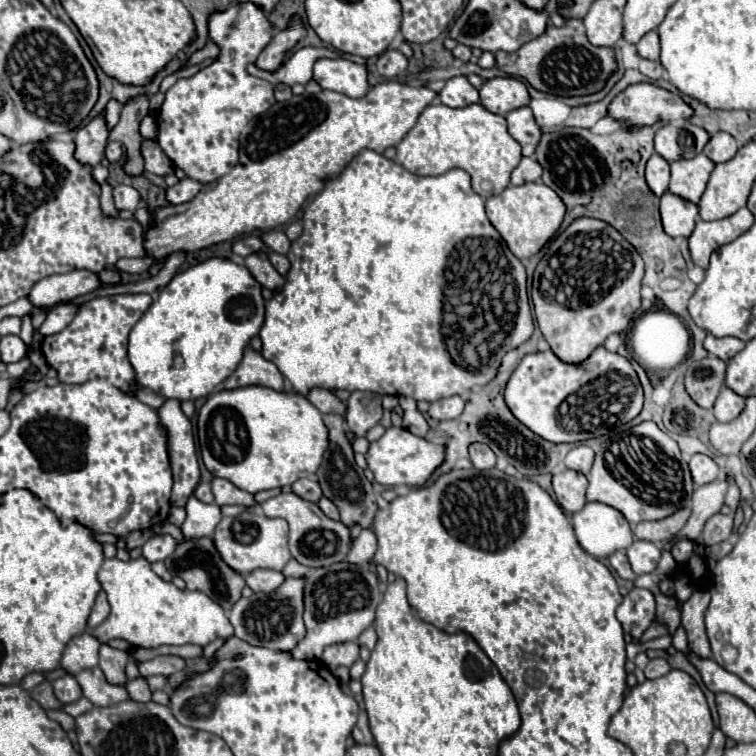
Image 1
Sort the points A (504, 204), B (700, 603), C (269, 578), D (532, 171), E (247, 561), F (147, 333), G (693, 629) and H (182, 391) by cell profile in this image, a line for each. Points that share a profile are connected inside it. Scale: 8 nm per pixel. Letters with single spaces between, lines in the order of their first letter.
A
B G
C
D
E
F H

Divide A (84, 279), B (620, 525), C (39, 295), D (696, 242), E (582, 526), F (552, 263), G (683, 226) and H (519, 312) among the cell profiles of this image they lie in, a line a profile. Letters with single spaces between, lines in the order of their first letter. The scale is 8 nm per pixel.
A C
B E
D
F
G
H

